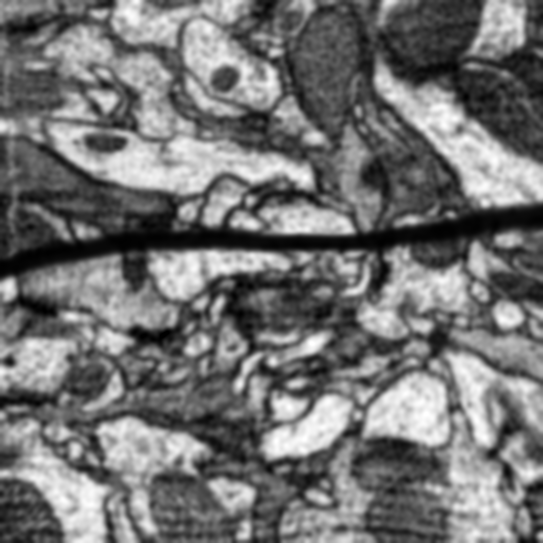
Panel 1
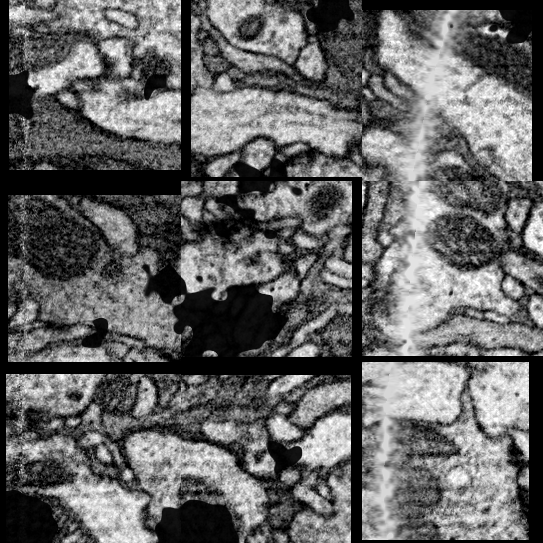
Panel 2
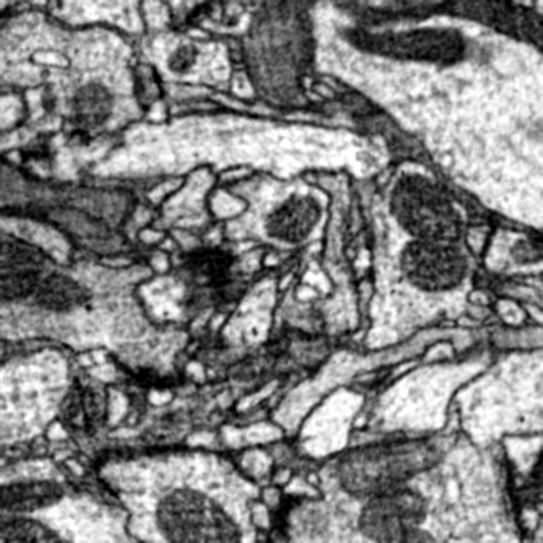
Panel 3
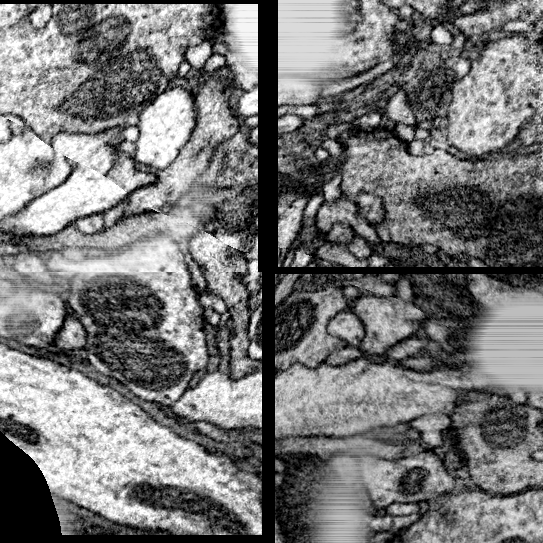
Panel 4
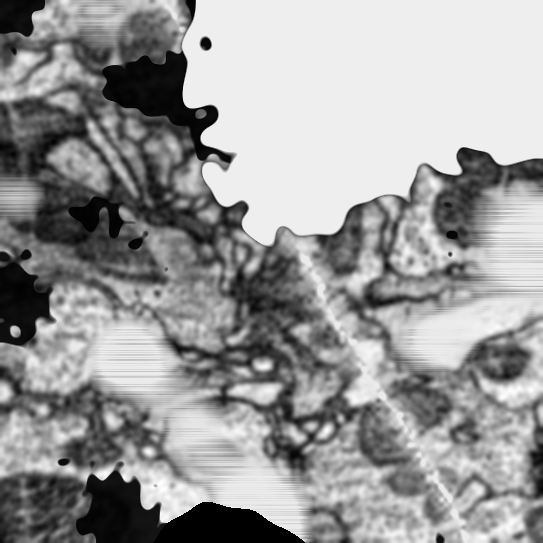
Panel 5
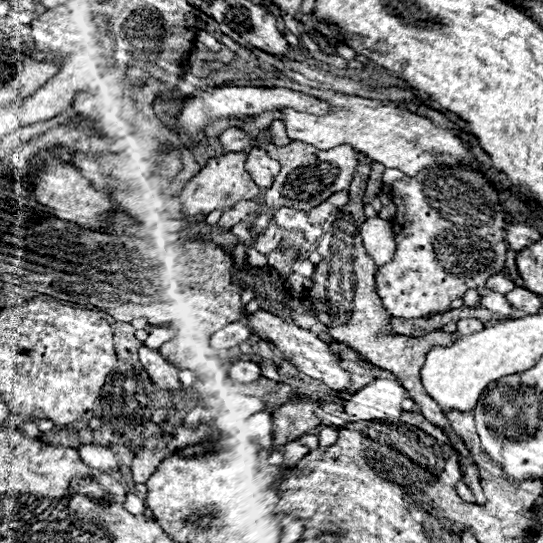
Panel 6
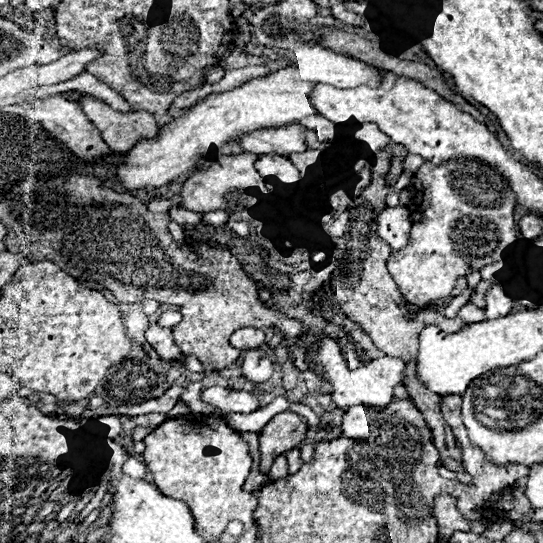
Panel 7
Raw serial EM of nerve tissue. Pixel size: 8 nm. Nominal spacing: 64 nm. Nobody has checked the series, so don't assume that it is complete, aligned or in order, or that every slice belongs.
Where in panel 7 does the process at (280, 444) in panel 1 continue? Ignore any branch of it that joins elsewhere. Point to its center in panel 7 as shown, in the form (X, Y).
(373, 385)

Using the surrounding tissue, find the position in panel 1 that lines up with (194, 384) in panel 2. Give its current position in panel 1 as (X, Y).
(181, 366)

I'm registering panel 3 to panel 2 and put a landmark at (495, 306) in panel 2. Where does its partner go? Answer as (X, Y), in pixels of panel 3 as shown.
(466, 316)

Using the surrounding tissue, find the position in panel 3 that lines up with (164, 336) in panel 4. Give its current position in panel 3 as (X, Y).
(408, 237)

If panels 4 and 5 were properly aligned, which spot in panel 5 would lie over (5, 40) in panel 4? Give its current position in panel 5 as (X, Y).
(513, 477)

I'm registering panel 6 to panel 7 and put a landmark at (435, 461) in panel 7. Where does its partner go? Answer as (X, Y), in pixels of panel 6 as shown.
(455, 482)

